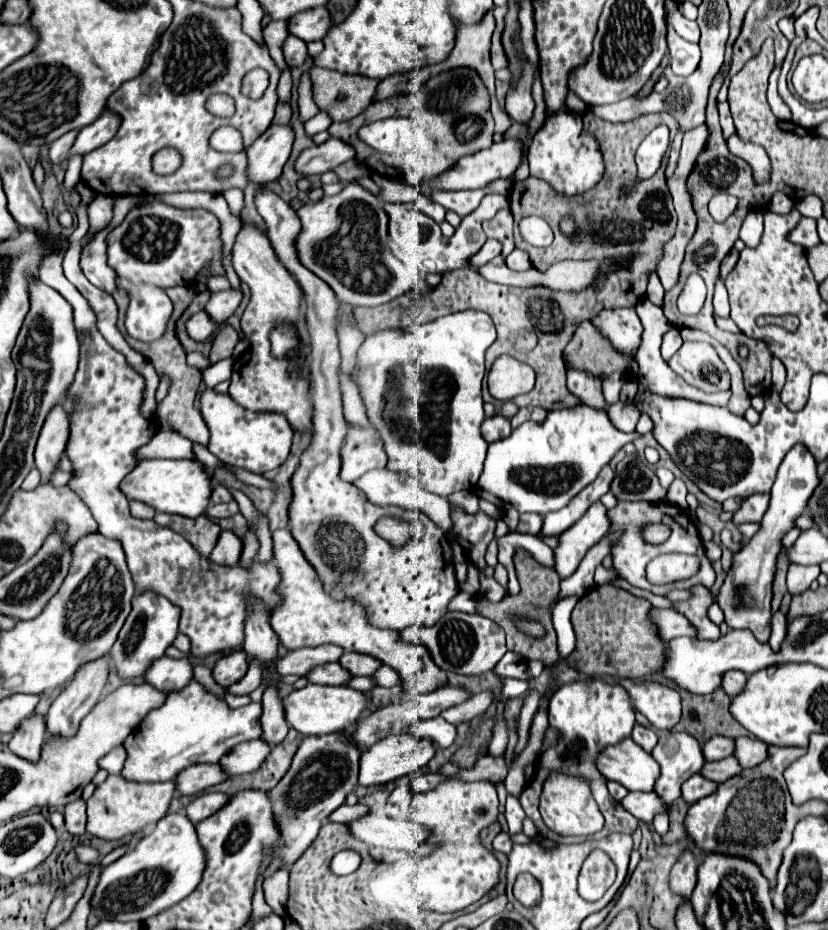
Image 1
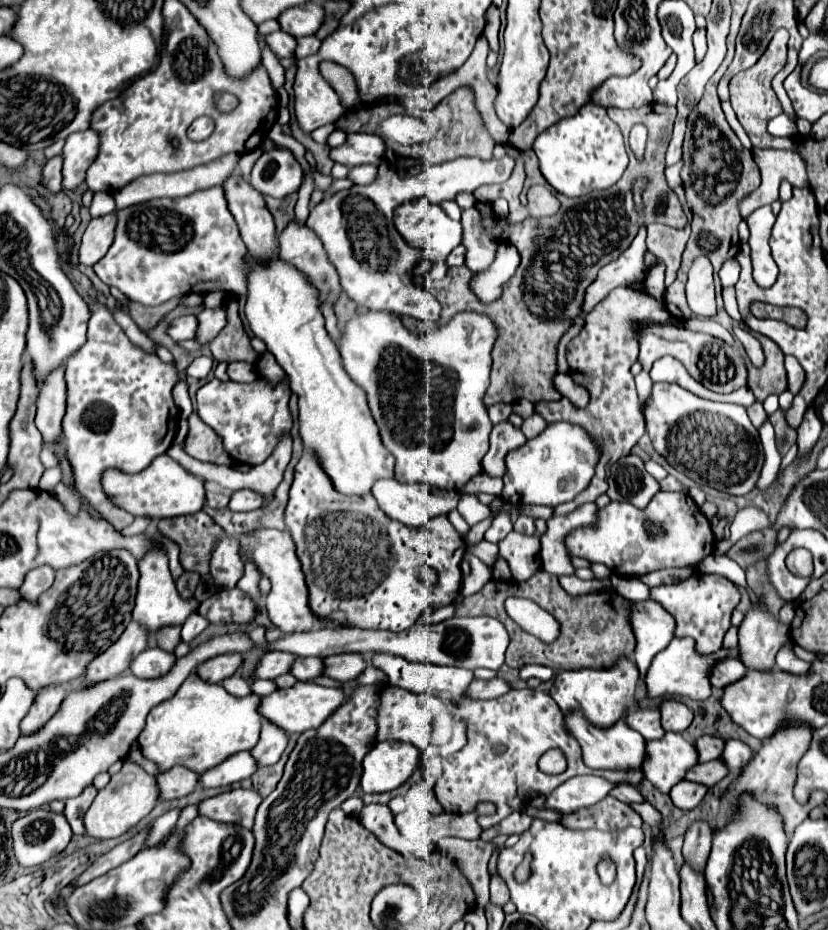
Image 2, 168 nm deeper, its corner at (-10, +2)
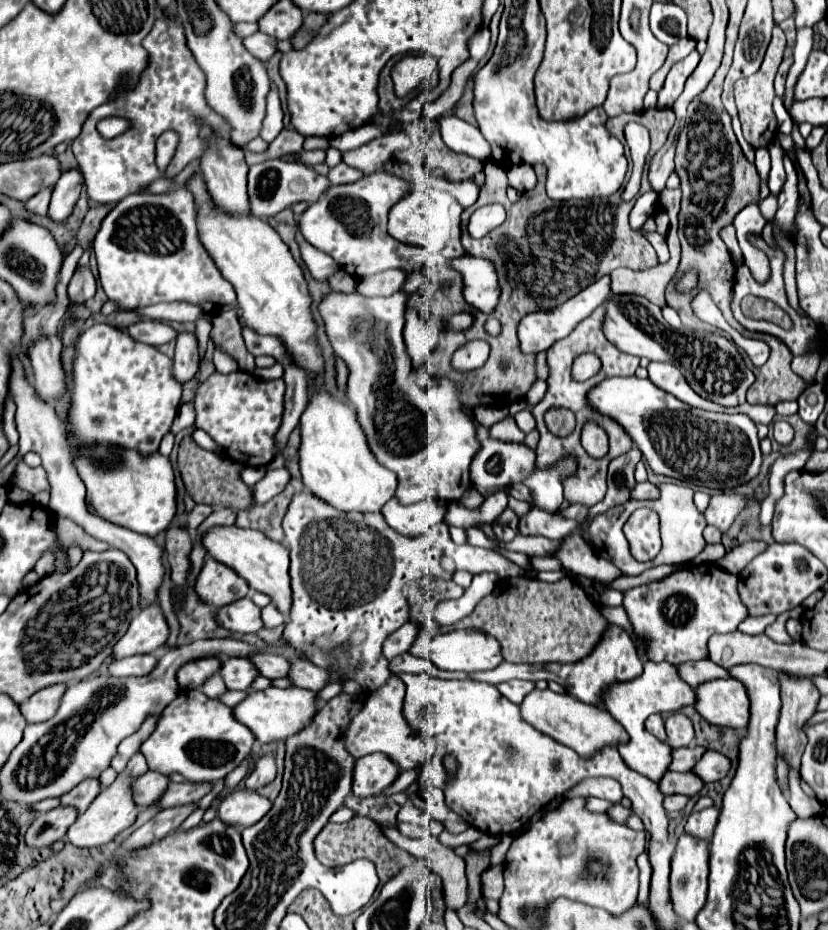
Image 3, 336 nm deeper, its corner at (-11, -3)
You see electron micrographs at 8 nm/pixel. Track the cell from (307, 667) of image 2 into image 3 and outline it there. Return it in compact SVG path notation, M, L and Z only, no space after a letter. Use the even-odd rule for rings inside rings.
M254 655L254 657L250 657L250 661L256 665L260 675L264 675L268 679L286 677L290 671L288 659L284 659L280 655Z

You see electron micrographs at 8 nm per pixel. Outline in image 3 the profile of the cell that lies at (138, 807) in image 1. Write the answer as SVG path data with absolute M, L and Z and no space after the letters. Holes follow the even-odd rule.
M136 753L126 769L122 773L118 773L116 781L102 789L100 795L92 801L92 805L82 813L78 815L78 819L74 821L74 825L68 829L66 833L66 839L76 845L76 847L102 847L104 843L110 843L118 833L122 833L124 829L128 829L134 821L136 821L136 815L138 815L138 807L134 803L134 797L132 797L132 783L144 775L144 771L148 771L148 765L146 765L146 759L142 753Z

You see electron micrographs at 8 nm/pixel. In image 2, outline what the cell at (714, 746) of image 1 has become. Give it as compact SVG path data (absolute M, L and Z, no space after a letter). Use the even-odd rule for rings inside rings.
M701 736L695 740L695 750L699 756L699 762L709 762L719 758L719 750L723 750L723 740L715 736Z

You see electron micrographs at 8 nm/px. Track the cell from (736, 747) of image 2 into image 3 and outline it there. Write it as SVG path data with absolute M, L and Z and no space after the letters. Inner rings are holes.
M706 751L692 771L700 775L702 781L710 783L710 781L720 781L722 777L726 777L730 771L730 765L732 761L726 755L720 755L718 751Z

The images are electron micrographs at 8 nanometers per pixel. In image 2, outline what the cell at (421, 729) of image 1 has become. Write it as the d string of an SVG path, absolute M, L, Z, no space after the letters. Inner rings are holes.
M385 686L381 690L379 706L377 706L377 740L397 740L409 742L419 750L427 750L431 742L445 744L451 740L453 718L445 712L441 700L426 694L413 694L399 686Z

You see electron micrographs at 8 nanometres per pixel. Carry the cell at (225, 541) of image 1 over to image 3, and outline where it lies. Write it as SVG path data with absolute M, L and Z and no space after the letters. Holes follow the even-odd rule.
M206 557L204 567L196 579L196 593L204 603L212 603L214 607L224 607L236 599L246 597L248 589L248 583L244 583L240 575L212 557Z

